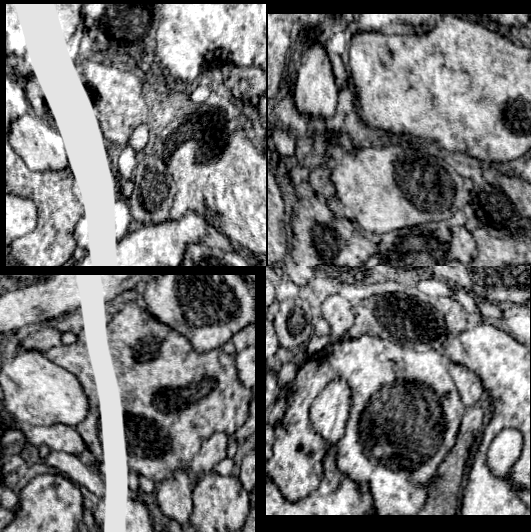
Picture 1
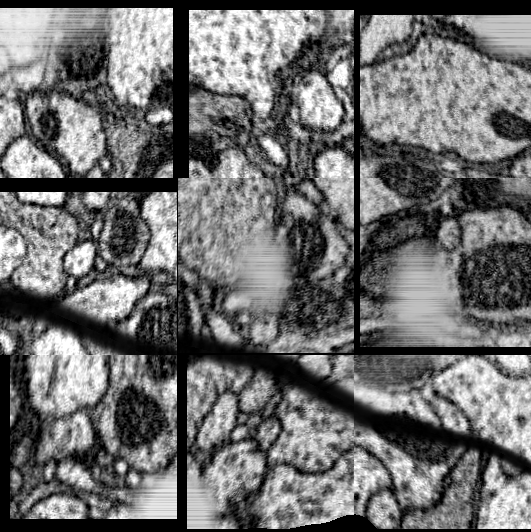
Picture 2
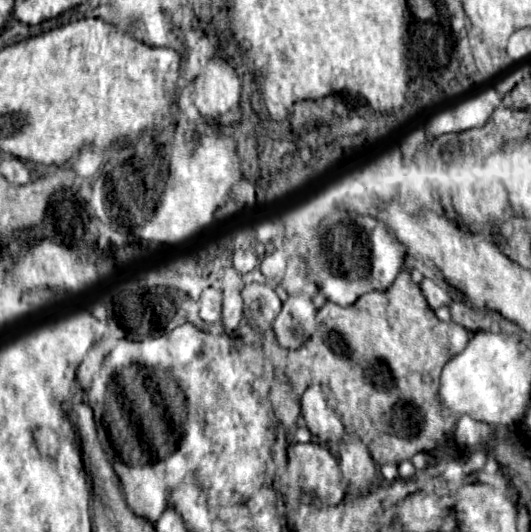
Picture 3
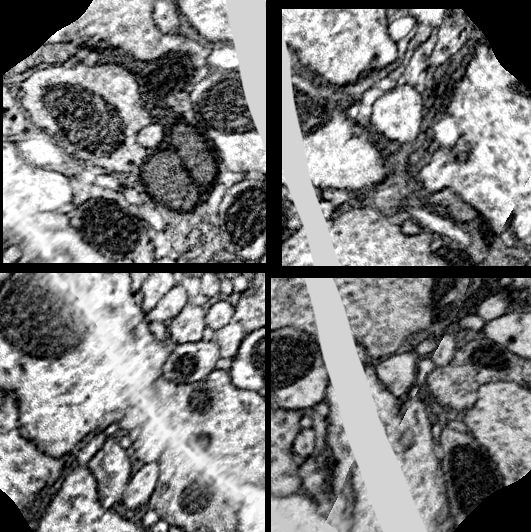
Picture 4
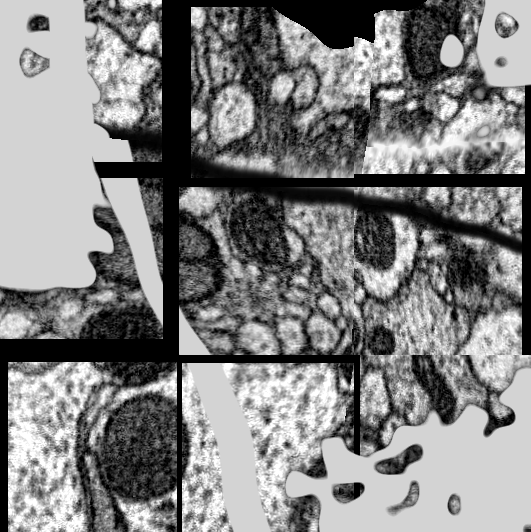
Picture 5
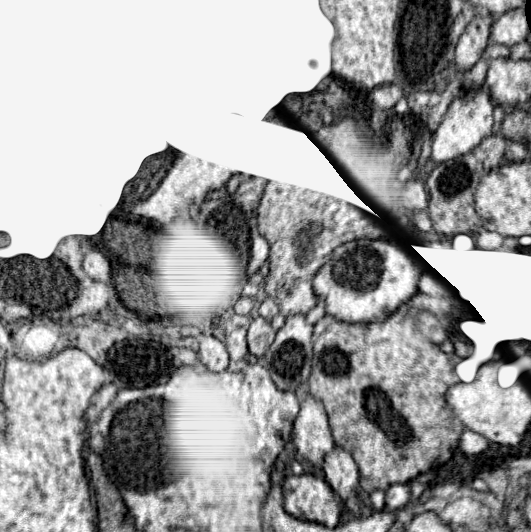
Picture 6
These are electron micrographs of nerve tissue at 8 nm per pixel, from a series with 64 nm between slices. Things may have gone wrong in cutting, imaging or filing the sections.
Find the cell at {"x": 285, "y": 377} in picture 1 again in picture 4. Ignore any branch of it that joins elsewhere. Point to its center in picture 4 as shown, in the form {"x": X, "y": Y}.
{"x": 206, "y": 439}

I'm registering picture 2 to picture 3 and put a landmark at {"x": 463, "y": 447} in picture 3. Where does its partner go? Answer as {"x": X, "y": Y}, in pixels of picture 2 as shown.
{"x": 79, "y": 452}

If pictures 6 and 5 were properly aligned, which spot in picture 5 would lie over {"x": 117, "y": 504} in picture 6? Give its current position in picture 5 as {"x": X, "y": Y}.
{"x": 111, "y": 507}

